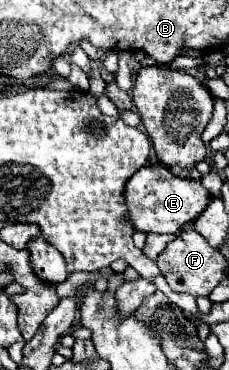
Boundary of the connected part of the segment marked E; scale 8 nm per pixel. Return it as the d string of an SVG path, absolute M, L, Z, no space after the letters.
M144 166L126 182L124 200L128 208L126 220L132 224L134 230L146 234L172 234L178 232L186 222L202 214L202 210L210 202L210 194L200 182L182 180L164 166Z

